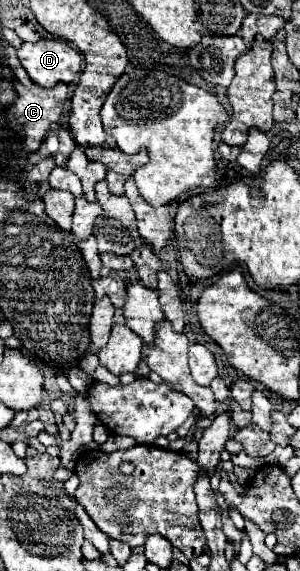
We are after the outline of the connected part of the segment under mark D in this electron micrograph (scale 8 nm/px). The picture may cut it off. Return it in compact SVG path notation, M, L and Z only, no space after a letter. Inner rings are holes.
M39 39L35 43L23 43L17 49L17 59L31 81L41 87L73 83L81 71L79 51L61 39Z

